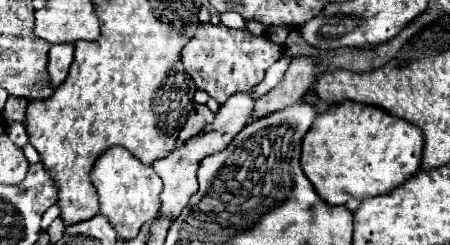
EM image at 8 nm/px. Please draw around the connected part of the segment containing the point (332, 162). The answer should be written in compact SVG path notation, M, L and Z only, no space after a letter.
M343 101L327 107L321 115L315 117L311 129L307 131L301 143L301 169L315 187L317 195L329 205L343 205L347 199L367 199L375 195L385 195L405 183L411 175L419 171L423 151L423 135L411 123L391 117L379 107Z

